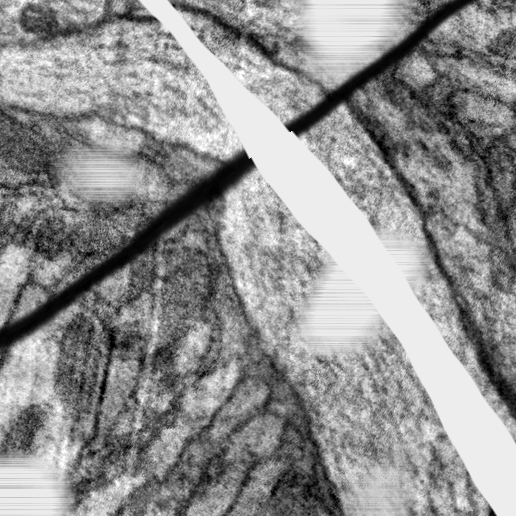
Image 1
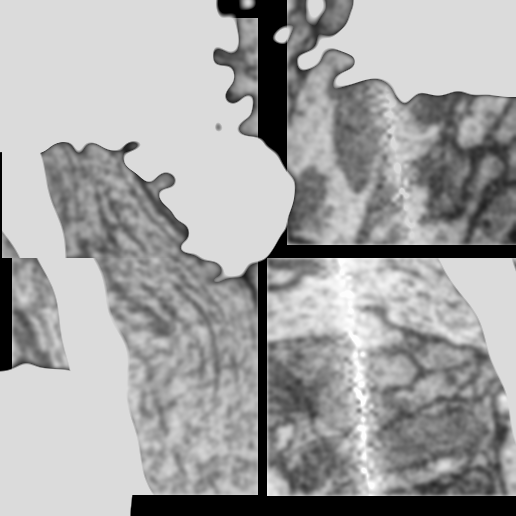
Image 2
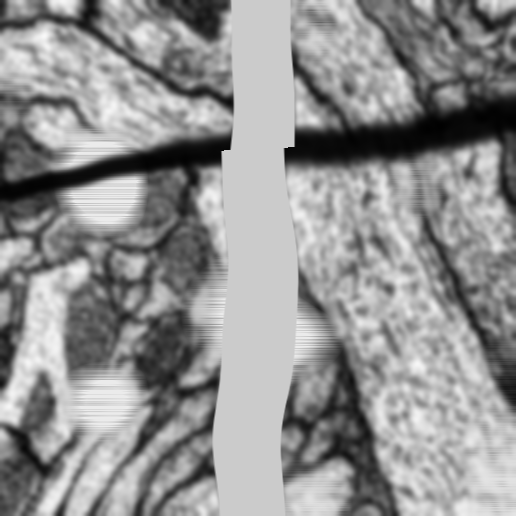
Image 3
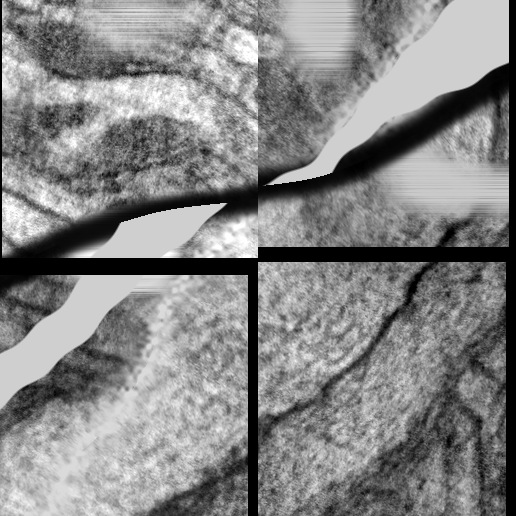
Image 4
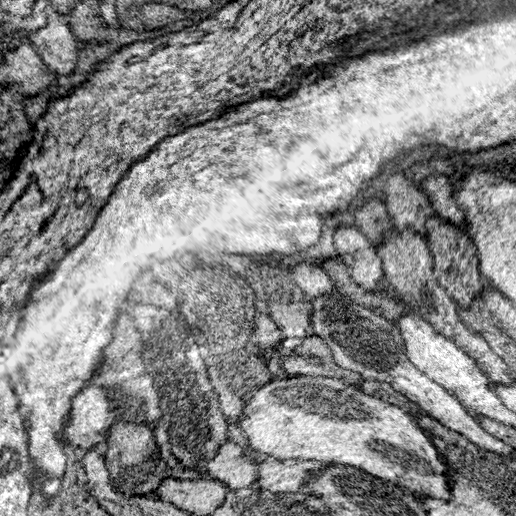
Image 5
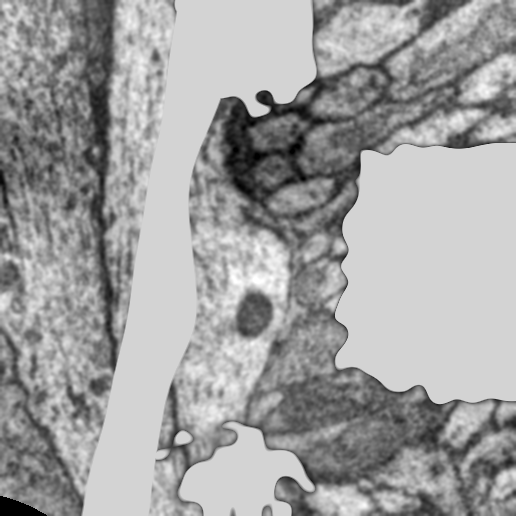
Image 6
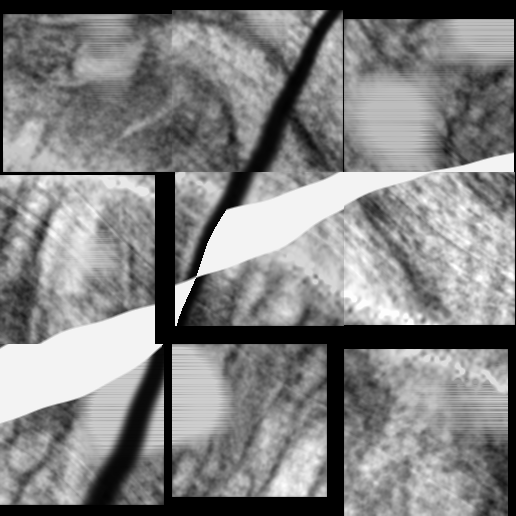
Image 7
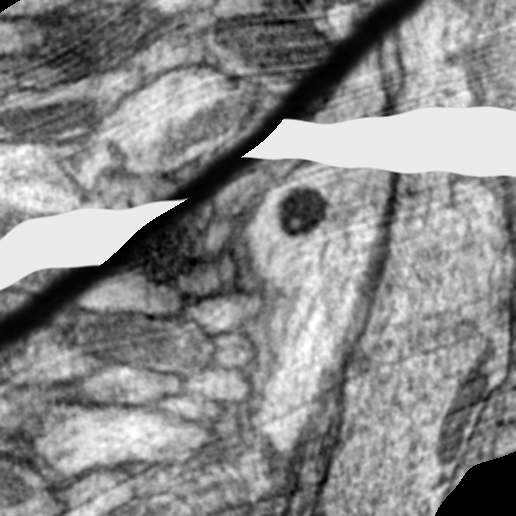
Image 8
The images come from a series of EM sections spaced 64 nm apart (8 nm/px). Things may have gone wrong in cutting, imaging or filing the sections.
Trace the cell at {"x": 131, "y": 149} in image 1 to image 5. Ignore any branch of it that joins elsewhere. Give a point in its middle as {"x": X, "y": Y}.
{"x": 89, "y": 413}

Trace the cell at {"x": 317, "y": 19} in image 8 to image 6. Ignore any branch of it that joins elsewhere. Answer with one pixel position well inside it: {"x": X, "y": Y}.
{"x": 392, "y": 502}

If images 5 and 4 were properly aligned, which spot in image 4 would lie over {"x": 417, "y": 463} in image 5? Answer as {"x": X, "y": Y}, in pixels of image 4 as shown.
{"x": 72, "y": 115}

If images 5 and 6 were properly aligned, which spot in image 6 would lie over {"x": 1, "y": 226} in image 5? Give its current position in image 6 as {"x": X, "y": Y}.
{"x": 76, "y": 457}

